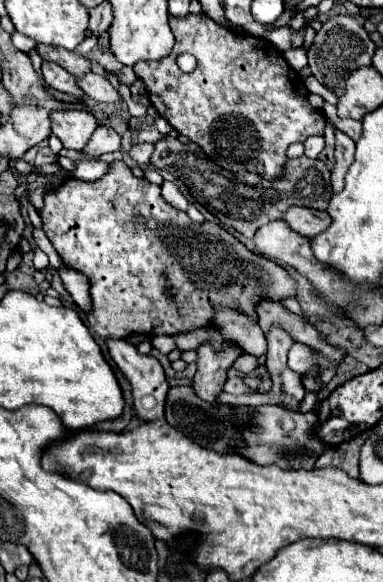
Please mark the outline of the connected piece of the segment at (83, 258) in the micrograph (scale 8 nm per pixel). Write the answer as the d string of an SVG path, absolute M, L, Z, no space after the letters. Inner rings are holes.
M113 162L111 170L95 182L65 180L59 188L45 194L45 208L39 216L43 220L43 232L63 264L89 278L93 308L87 312L87 320L101 338L127 338L131 334L147 338L159 334L177 336L195 328L215 326L215 312L221 308L231 308L245 316L249 314L257 322L257 300L283 302L295 298L297 284L285 268L247 250L245 244L217 222L195 224L185 212L163 200L159 186L149 184L145 178L135 178L123 162ZM129 222L139 224L145 230L129 234L125 230ZM165 288L169 288L173 296L165 296Z

